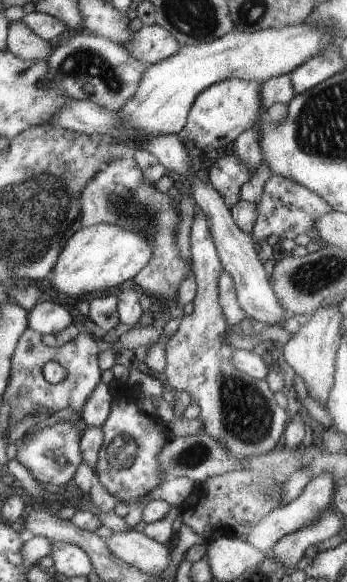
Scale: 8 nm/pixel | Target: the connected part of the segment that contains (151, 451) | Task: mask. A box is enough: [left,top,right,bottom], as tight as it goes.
[94,379,172,507]

